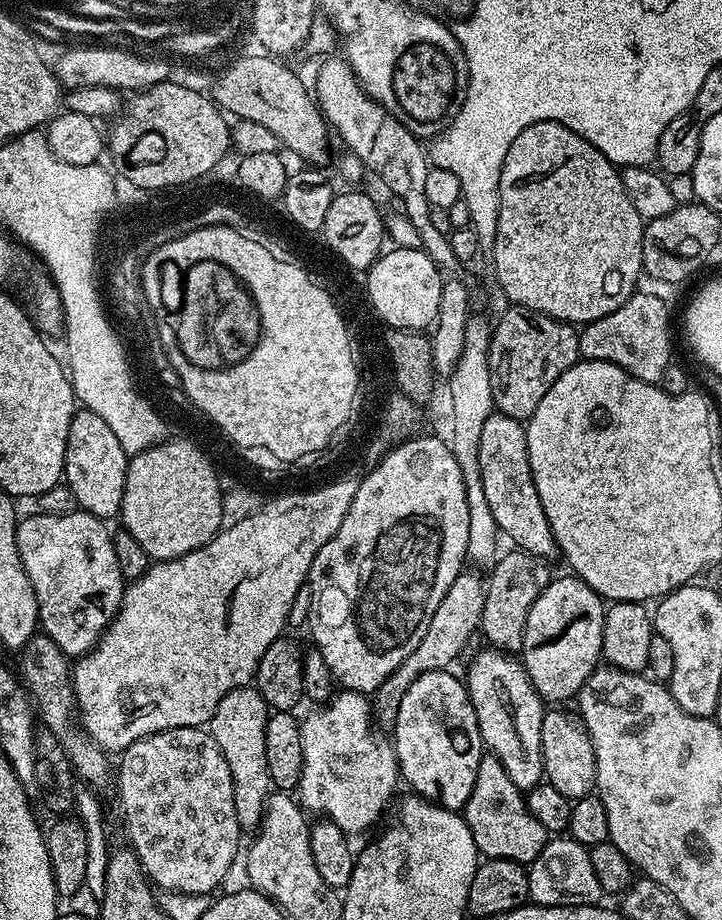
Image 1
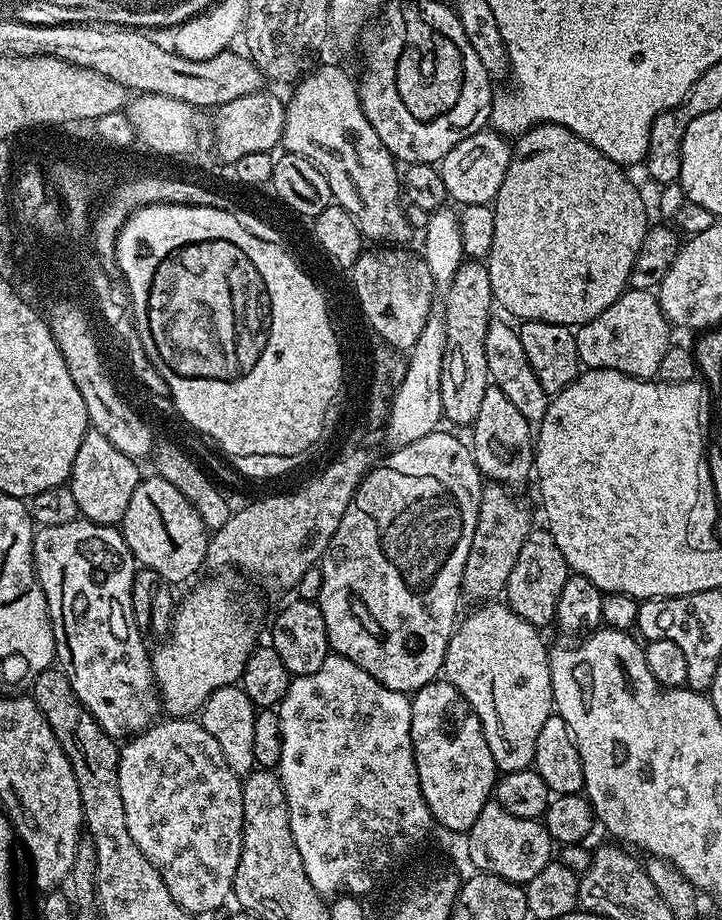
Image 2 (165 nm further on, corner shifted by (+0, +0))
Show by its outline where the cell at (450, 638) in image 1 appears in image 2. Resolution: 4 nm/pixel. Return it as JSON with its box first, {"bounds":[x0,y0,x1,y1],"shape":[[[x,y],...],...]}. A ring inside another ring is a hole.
{"bounds":[461,482,534,602],"shape":[[[488,482],[483,485],[478,506],[478,526],[474,526],[474,542],[470,542],[470,554],[466,554],[466,566],[462,570],[461,593],[472,602],[492,602],[503,593],[510,570],[518,562],[518,554],[534,527],[532,516],[511,496],[503,484]]]}

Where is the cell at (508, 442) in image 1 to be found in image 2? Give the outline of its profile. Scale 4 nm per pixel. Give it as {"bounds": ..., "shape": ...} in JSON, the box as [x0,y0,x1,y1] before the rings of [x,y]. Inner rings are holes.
{"bounds":[470,384,534,488],"shape":[[[490,384],[474,423],[470,426],[470,447],[481,475],[493,483],[507,488],[522,485],[534,470],[534,432],[532,424],[524,418],[502,390]]]}

